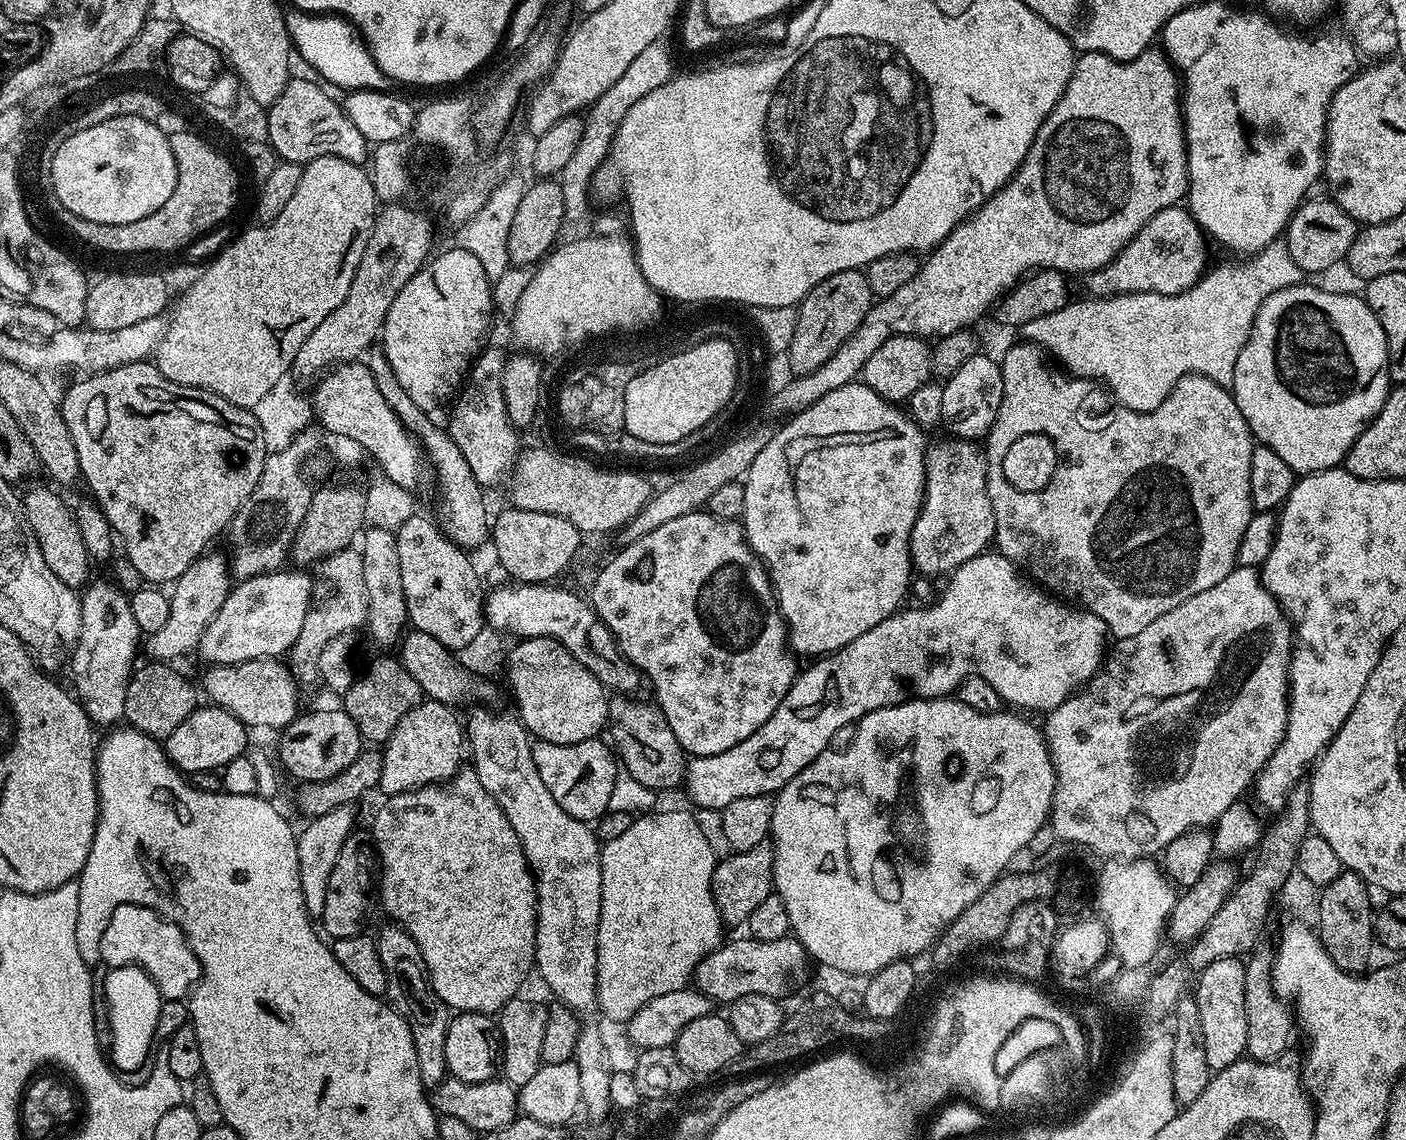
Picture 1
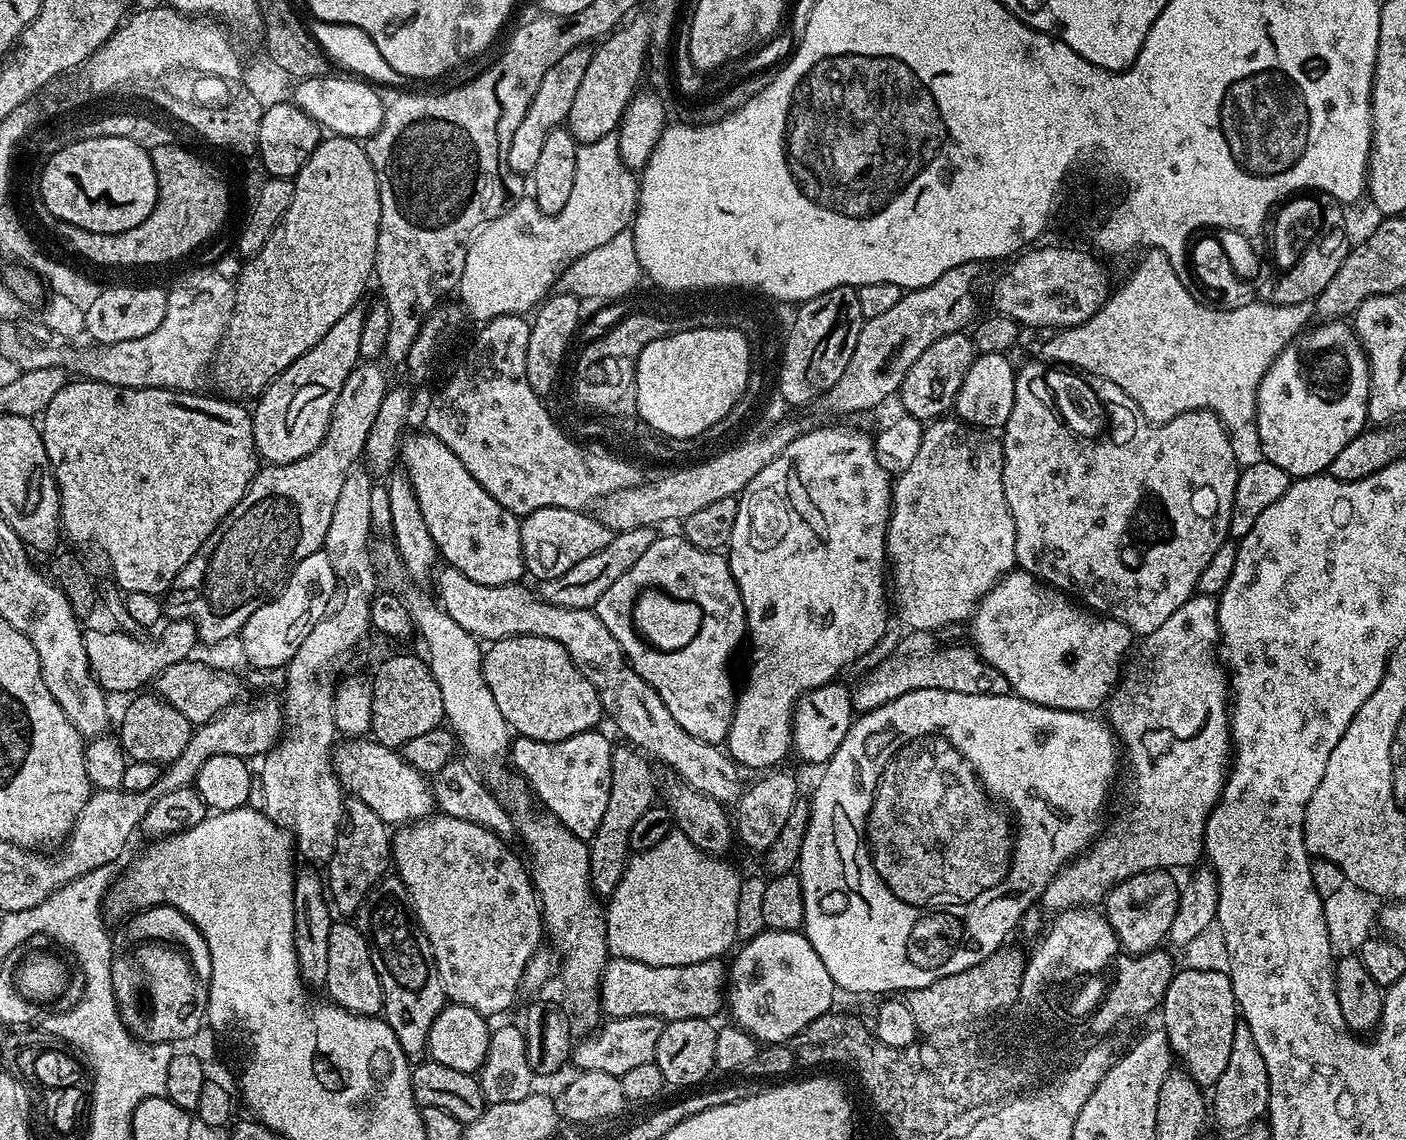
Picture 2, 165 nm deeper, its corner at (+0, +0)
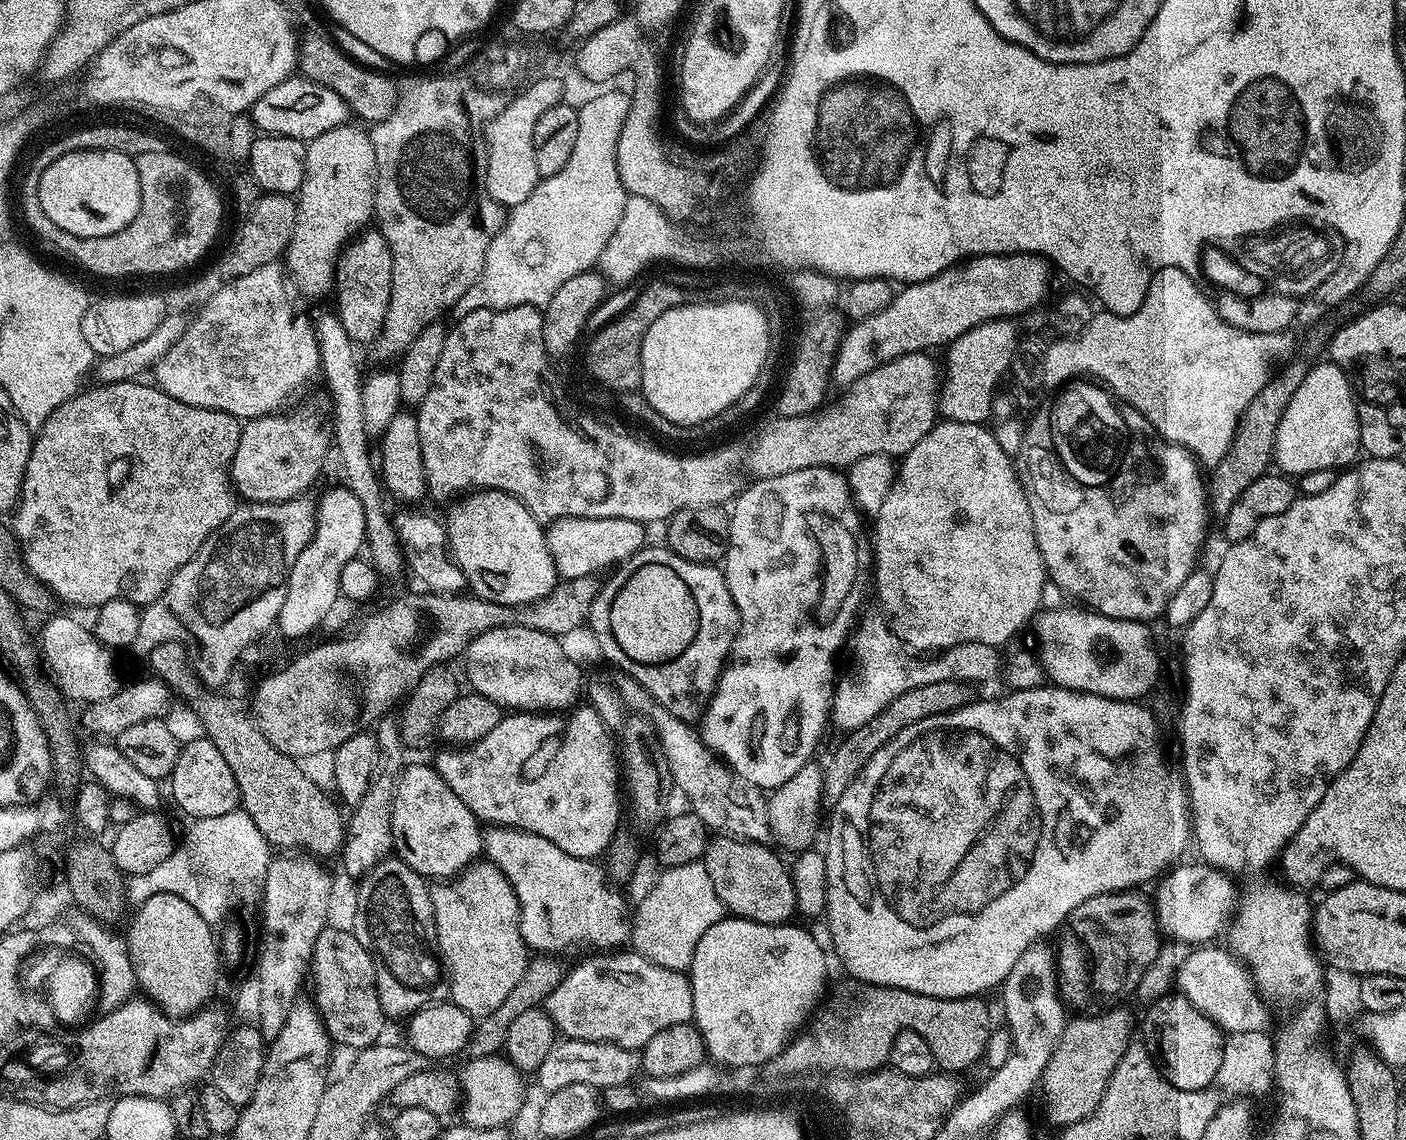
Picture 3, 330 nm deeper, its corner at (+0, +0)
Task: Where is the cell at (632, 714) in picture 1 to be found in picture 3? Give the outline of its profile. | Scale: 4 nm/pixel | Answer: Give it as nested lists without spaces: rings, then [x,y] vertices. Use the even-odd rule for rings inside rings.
[[[716,834],[709,839],[702,857],[702,863],[706,866],[706,874],[710,874],[710,882],[714,882],[714,894],[718,894],[720,901],[724,903],[725,909],[733,917],[741,920],[753,920],[759,924],[782,924],[793,919],[794,913],[796,912],[796,899],[794,898],[794,886],[792,885],[792,873],[787,863],[783,864],[774,853],[768,849],[769,845],[764,842],[757,842],[755,840],[741,840],[735,836],[727,834]]]

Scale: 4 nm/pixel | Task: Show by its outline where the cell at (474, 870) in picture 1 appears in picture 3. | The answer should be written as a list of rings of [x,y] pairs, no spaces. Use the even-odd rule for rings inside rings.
[[[473,862],[447,882],[431,889],[434,906],[436,937],[440,957],[448,970],[448,991],[451,1003],[473,1018],[481,1018],[502,1006],[506,996],[517,985],[530,959],[528,943],[522,938],[520,929],[520,907],[510,882],[491,862]]]

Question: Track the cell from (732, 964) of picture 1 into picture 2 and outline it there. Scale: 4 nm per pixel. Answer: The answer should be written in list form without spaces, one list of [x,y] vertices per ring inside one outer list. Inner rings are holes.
[[[612,958],[600,979],[600,1007],[605,1017],[614,1020],[631,1016],[659,1016],[665,1022],[682,1018],[712,1020],[719,1014],[720,1004],[722,1008],[725,988],[726,964],[720,958],[690,966],[646,966],[646,962]]]

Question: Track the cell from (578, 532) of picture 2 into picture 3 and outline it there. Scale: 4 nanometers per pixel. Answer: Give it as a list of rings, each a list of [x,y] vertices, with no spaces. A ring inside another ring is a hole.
[[[558,518],[547,525],[544,537],[554,558],[556,575],[560,580],[595,576],[603,573],[603,568],[611,569],[628,560],[635,552],[645,547],[645,525],[639,520],[626,518]]]

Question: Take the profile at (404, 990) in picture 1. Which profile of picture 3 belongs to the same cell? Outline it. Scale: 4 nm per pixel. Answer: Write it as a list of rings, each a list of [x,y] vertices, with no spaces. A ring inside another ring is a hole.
[[[385,858],[375,864],[359,884],[360,889],[356,892],[356,917],[350,923],[350,930],[376,963],[378,1002],[385,1017],[389,1021],[403,1021],[430,1004],[447,1001],[450,996],[448,970],[444,967],[444,959],[440,957],[429,881],[406,866],[406,862],[398,858]]]

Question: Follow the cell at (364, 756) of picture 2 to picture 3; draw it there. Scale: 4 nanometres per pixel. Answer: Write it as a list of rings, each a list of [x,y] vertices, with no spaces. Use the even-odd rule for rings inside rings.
[[[409,763],[400,773],[396,785],[396,797],[392,803],[392,847],[398,859],[406,862],[406,866],[414,869],[419,876],[451,878],[481,855],[482,824],[466,806],[466,802],[462,802],[462,798],[458,798],[458,794],[454,794],[450,786],[446,786],[446,782],[431,763]]]

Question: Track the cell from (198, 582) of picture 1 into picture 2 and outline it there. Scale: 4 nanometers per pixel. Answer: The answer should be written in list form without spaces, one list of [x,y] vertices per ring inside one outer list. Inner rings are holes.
[[[172,620],[159,629],[157,640],[139,640],[128,632],[103,632],[100,628],[87,629],[84,632],[84,645],[88,666],[92,670],[95,683],[105,693],[128,692],[136,694],[153,683],[157,676],[178,662],[189,659],[198,645],[196,627],[188,620]]]

